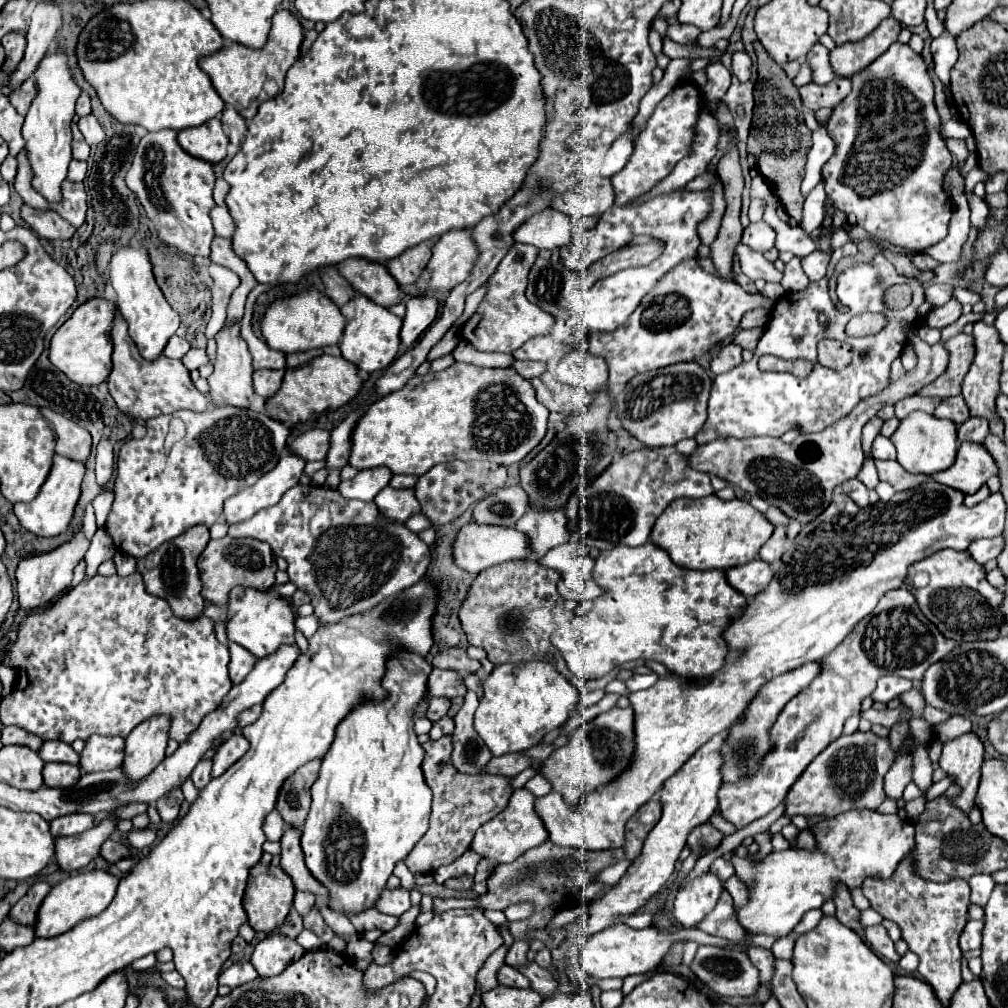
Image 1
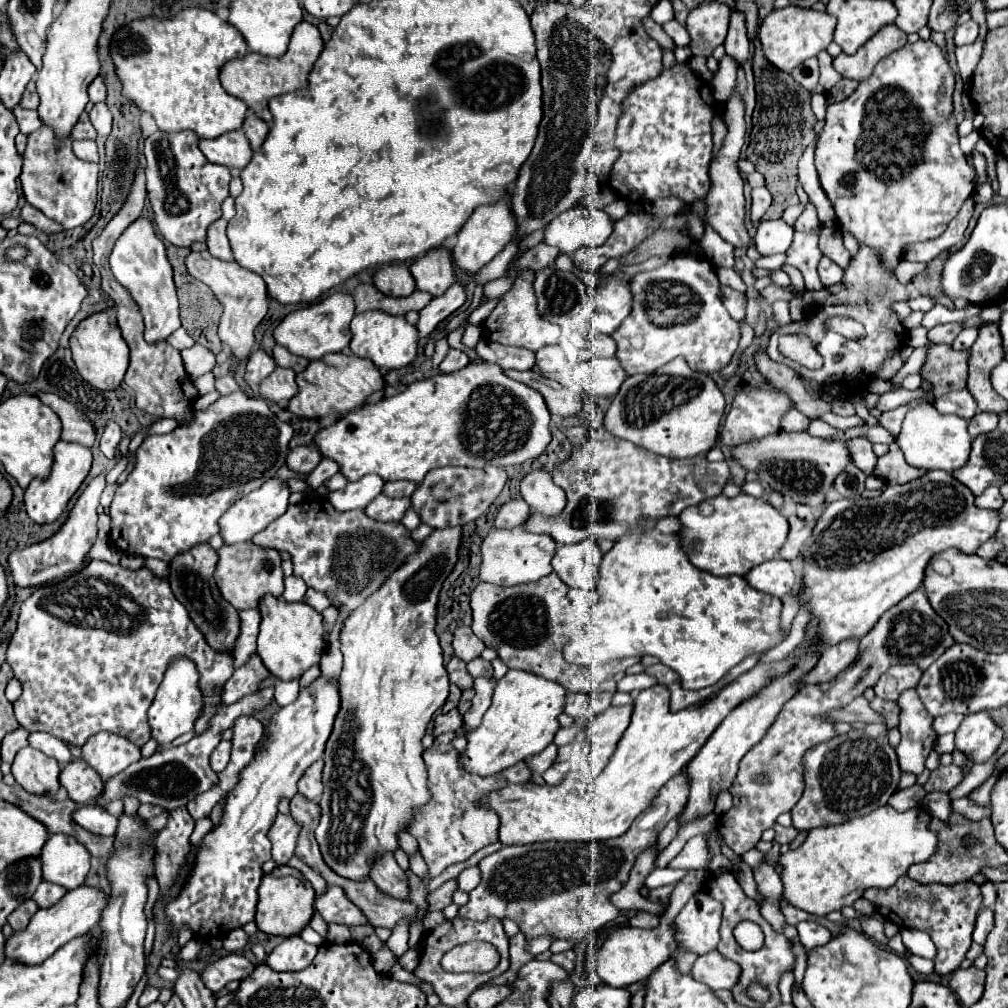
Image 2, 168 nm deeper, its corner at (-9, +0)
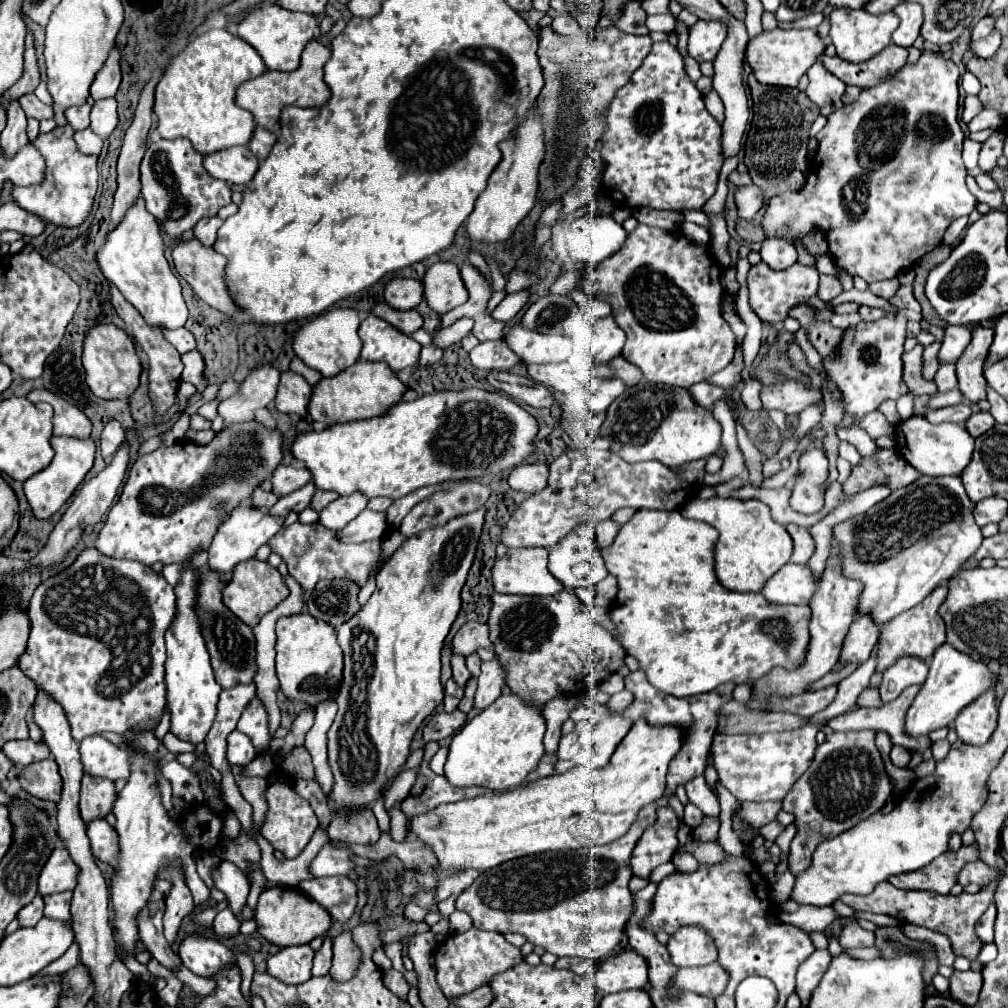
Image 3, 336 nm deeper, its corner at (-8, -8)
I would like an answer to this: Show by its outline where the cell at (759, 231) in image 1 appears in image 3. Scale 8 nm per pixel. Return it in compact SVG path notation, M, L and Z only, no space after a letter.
M772 237L762 241L760 255L762 255L762 261L768 263L772 269L786 269L798 259L794 243L786 239L772 239Z

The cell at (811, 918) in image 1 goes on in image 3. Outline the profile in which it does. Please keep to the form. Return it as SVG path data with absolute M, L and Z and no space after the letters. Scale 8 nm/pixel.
M816 949L800 967L798 967L798 977L796 977L796 993L802 999L804 1005L808 1005L810 995L814 987L820 983L822 975L826 973L828 965L832 961L832 955L828 949Z

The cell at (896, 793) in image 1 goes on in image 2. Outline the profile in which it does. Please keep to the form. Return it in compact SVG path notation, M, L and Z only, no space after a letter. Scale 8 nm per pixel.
M915 689L903 691L897 705L901 709L899 713L901 743L897 747L899 765L901 771L911 771L919 775L925 769L925 759L937 741L937 735L931 727L933 717L927 715Z

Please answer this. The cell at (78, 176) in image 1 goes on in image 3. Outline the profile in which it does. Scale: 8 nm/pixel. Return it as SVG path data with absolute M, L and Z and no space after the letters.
M84 129L84 131L74 133L74 141L76 141L78 149L80 149L84 155L100 155L102 139L100 139L98 135L94 135L90 129Z

